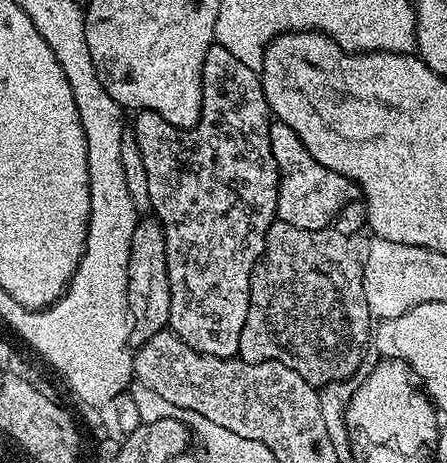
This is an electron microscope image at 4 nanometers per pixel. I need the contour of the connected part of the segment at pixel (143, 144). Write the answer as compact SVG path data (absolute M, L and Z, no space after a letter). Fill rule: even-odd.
M217 43L211 44L205 55L203 64L203 106L199 122L191 129L178 129L173 127L161 115L144 109L136 112L133 132L137 139L137 147L141 151L141 160L145 162L145 175L149 175L149 199L151 200L150 212L155 220L163 224L165 231L165 259L169 271L169 291L171 292L171 310L169 311L169 329L176 333L185 344L193 351L204 353L210 357L235 357L239 351L241 327L245 327L245 317L251 299L251 275L255 264L263 255L267 231L277 220L275 208L279 194L279 168L273 159L273 147L269 147L269 131L273 114L267 106L265 91L260 74L254 69L245 67L241 59L236 59L231 52L225 51Z

